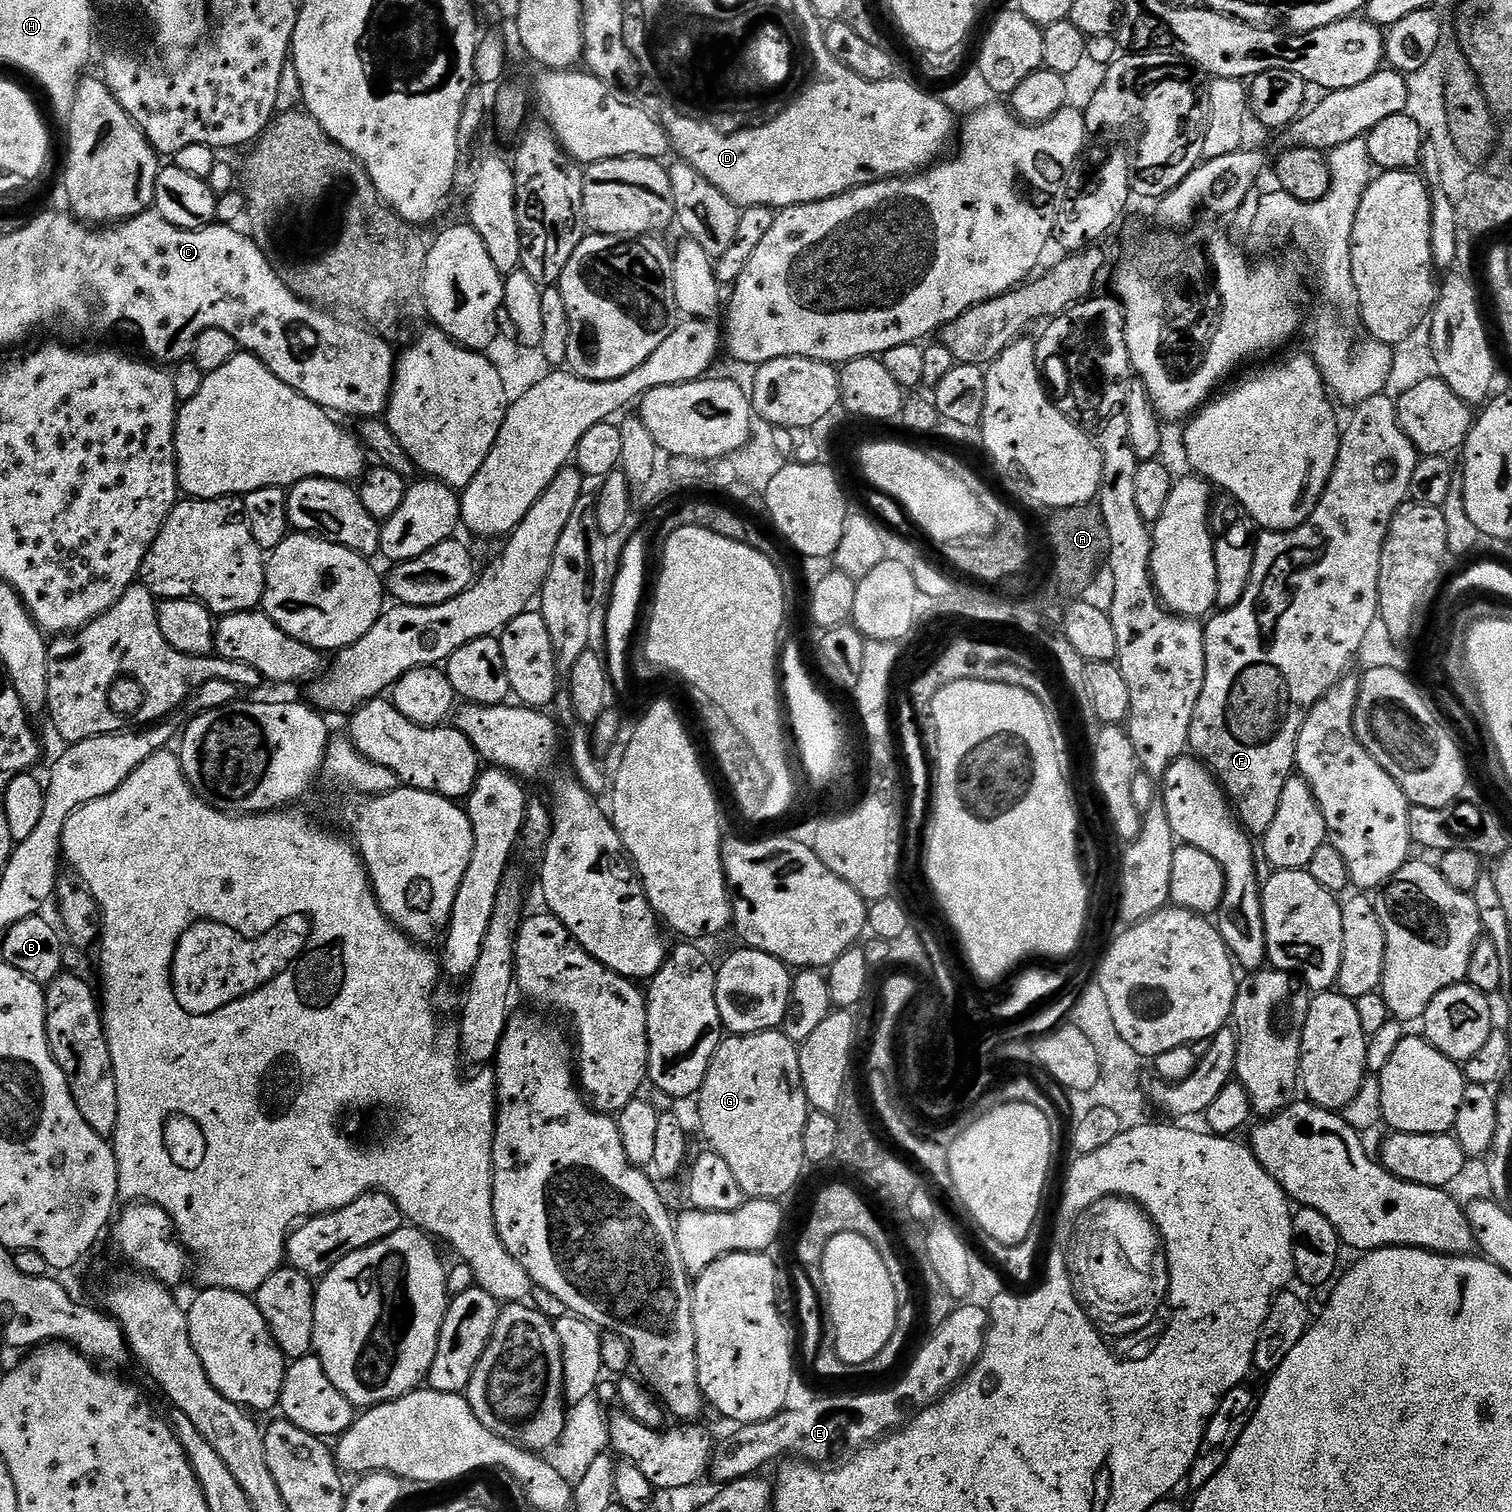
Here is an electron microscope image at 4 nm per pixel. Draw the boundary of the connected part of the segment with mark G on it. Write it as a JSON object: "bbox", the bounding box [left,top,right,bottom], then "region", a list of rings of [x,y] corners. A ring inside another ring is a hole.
{"bbox":[698,1030,810,1201],"region":[[[773,1030],[771,1032],[755,1032],[749,1036],[729,1035],[720,1041],[720,1049],[714,1054],[710,1070],[702,1082],[698,1093],[701,1108],[701,1128],[703,1138],[708,1139],[707,1147],[726,1161],[726,1166],[730,1166],[730,1171],[734,1173],[734,1178],[738,1178],[738,1186],[742,1186],[745,1197],[758,1200],[779,1201],[780,1196],[784,1196],[800,1180],[800,1175],[806,1169],[804,1158],[804,1135],[806,1134],[806,1122],[810,1115],[810,1105],[804,1087],[802,1086],[802,1074],[800,1073],[800,1049],[790,1038],[786,1038],[783,1030]]]}

